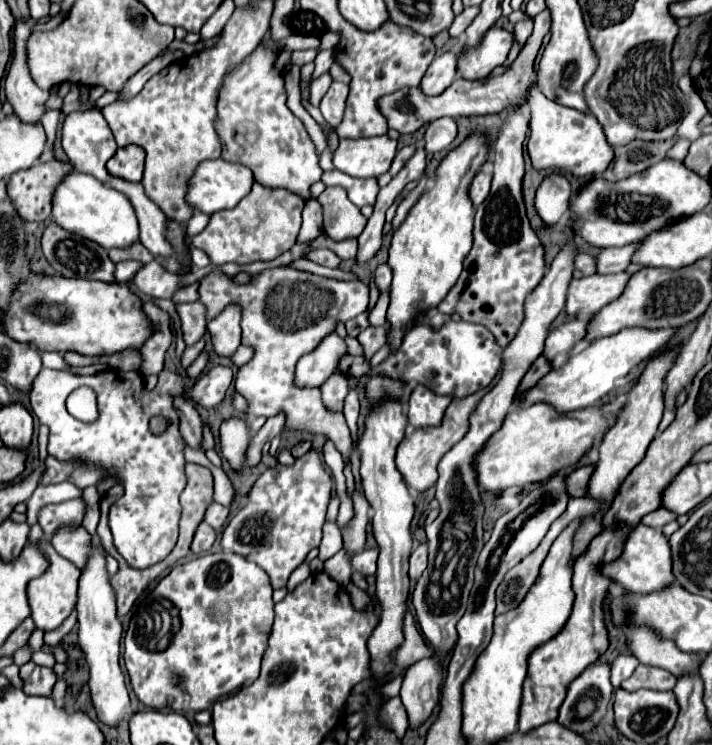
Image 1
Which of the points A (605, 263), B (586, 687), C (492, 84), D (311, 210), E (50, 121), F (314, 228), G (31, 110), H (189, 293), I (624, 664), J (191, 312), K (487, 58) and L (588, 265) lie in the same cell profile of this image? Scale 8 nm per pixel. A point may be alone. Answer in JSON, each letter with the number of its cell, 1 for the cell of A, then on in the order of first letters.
{"A":1,"B":2,"C":3,"D":4,"E":5,"F":4,"G":6,"H":7,"I":8,"J":9,"K":10,"L":11}

